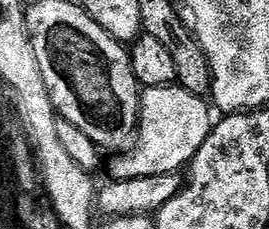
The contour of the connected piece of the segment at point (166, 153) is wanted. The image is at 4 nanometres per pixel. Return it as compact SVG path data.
M175 83L144 89L138 106L138 128L134 138L136 149L129 148L113 156L116 158L108 165L108 177L113 182L128 181L144 176L180 173L183 165L184 168L191 166L194 155L202 143L206 143L214 124L214 117L208 114L208 109L210 105L205 98L190 95L190 91Z

